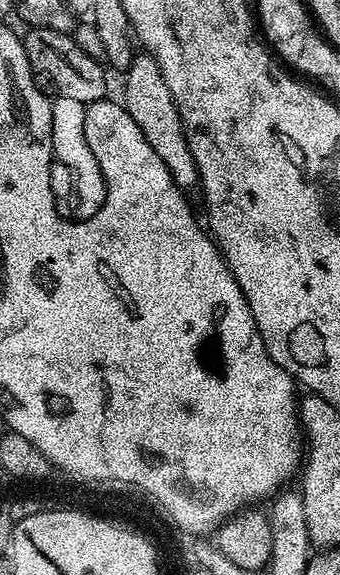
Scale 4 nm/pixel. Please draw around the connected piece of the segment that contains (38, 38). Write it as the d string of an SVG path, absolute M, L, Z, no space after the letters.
M32 28L25 33L24 43L31 68L39 77L47 76L64 99L75 100L78 106L89 106L107 95L103 65L84 54L84 50L76 46L73 35L47 28Z

